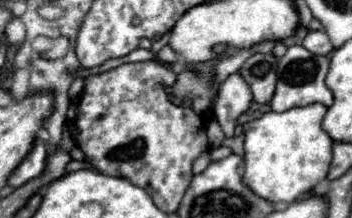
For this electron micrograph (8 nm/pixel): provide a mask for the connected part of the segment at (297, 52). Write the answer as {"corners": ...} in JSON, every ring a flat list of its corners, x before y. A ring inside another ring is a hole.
{"corners":[[289,46,285,56,279,58,279,66,277,66,277,90,275,96,271,100,271,110,275,112,285,112,289,108,295,106,307,106,313,102,321,102,325,106,333,104,333,92,325,86,325,76,329,70,329,58,327,56,317,56,313,52,309,52,303,46]]}

